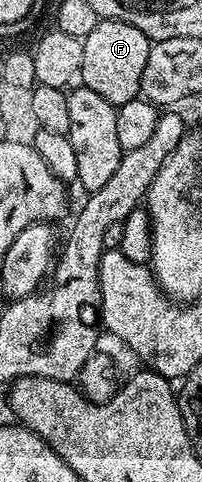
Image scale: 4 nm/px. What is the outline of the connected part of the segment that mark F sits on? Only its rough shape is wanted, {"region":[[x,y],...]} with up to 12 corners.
{"region":[[98,20],[80,84],[119,106],[141,92],[150,39]]}

